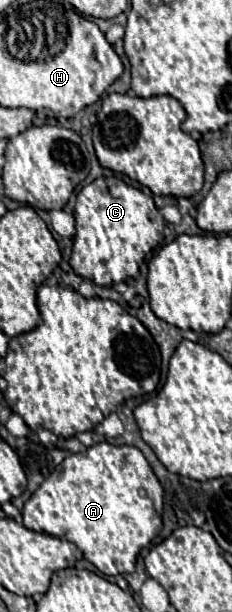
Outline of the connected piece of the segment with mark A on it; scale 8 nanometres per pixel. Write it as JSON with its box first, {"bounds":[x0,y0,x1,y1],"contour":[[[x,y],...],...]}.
{"bounds":[23,443,163,575],"contour":[[[97,443],[65,461],[25,501],[23,525],[75,543],[103,575],[125,575],[135,569],[141,549],[159,535],[163,521],[163,487],[137,447]]]}

